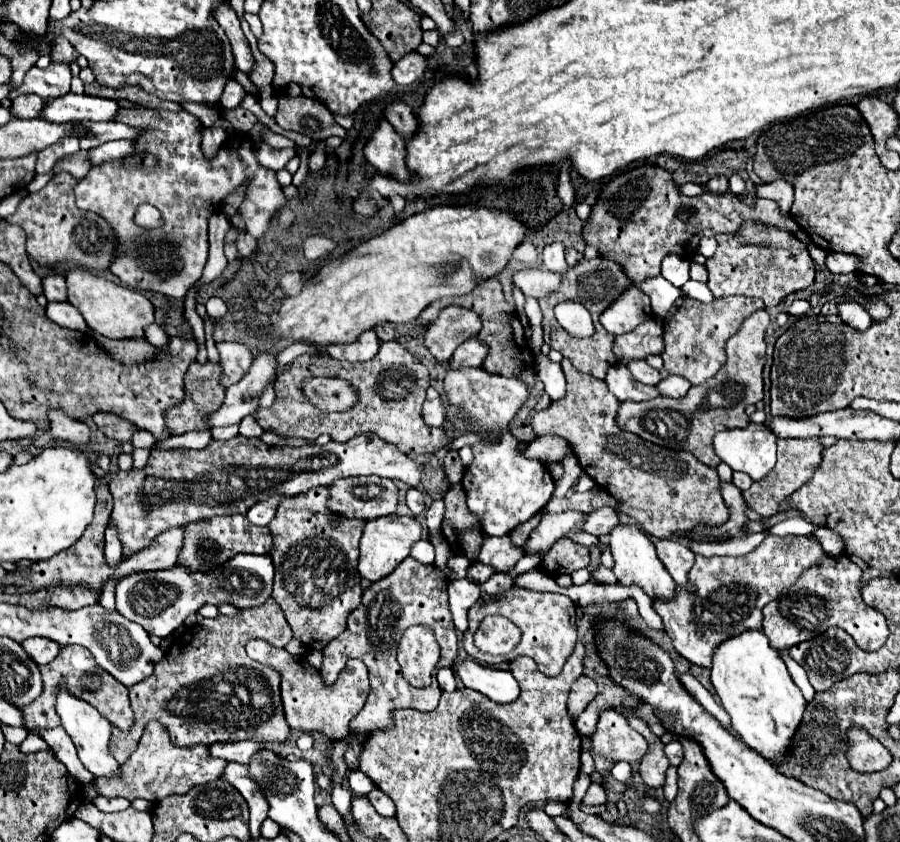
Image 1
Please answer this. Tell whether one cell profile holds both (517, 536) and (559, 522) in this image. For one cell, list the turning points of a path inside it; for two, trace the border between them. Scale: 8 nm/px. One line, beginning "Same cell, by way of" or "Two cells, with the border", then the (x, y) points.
Two cells, with the border (523, 548), (526, 546), (526, 543), (528, 542), (530, 533), (540, 524), (541, 514)

